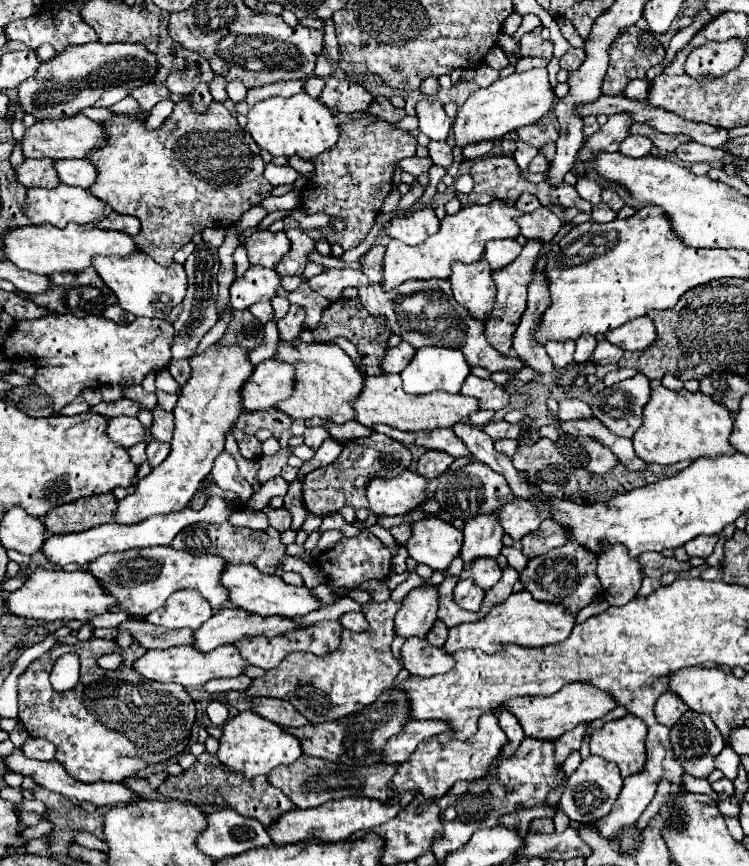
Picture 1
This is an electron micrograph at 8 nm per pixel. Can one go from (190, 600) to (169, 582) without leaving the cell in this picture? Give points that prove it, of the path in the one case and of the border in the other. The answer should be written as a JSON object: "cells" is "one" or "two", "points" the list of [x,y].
{"cells":"two","points":[[146,615],[151,614],[157,608],[162,608],[169,596],[174,595],[176,591],[184,589],[199,591],[200,595],[207,600],[213,609]]}

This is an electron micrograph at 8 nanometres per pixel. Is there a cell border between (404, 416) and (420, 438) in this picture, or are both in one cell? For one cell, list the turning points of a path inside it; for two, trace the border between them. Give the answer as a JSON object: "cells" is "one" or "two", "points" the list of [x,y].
{"cells":"two","points":[[371,428],[375,426],[375,424],[388,424],[388,427],[399,428],[400,431],[409,432],[431,431],[437,428],[452,429]]}

